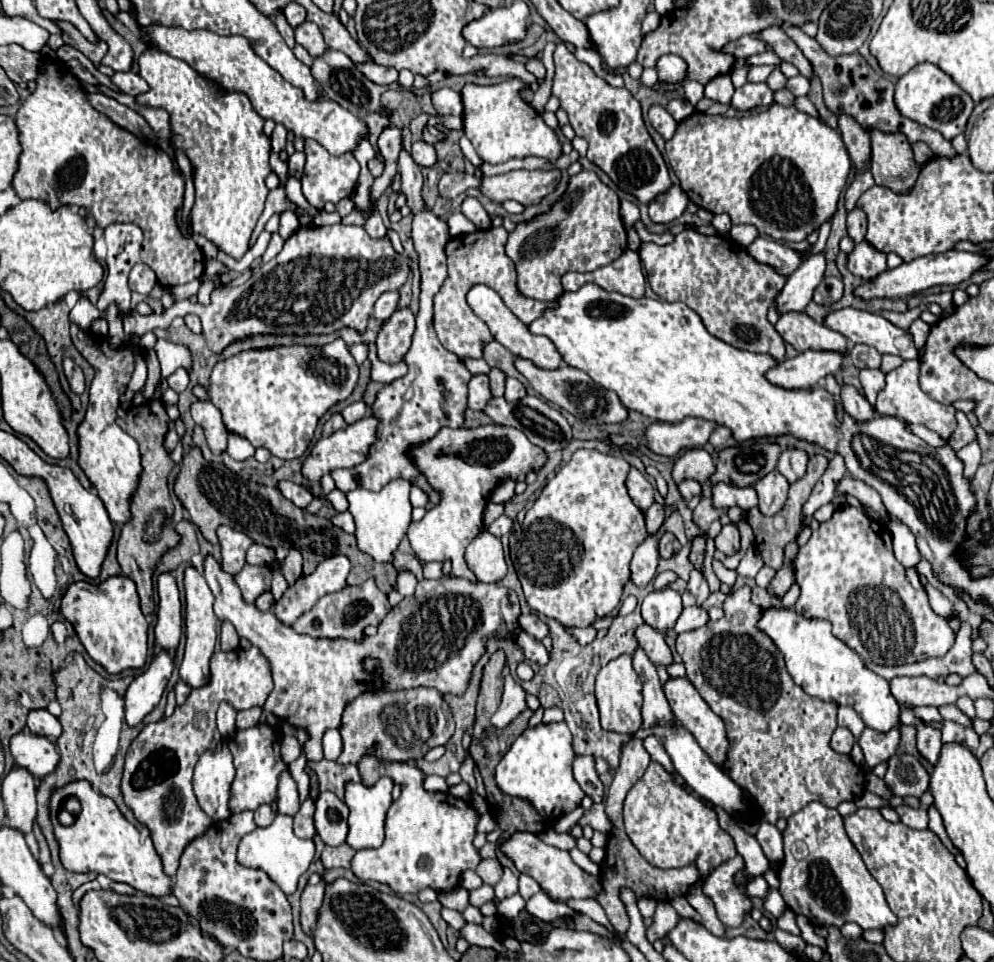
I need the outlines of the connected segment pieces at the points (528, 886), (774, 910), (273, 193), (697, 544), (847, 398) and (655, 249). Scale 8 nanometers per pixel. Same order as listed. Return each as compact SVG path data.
M520 874L520 896L524 898L524 900L528 900L530 896L534 896L536 892L542 892L542 888L540 888L540 884L532 878L532 876L528 876L528 874Z
M770 890L768 898L766 898L766 910L768 910L774 918L778 918L778 916L782 916L782 912L786 912L786 902L782 900L782 896L780 896L778 890Z
M284 186L276 188L276 190L270 190L268 200L266 200L266 208L264 208L262 216L258 218L256 230L253 231L250 238L250 248L254 245L254 240L258 238L260 230L264 230L264 226L266 226L266 222L268 222L268 218L270 218L272 214L280 214L280 212L284 212L284 210L294 210L294 208L296 208L296 204L288 200L288 196L286 196L286 192L284 192Z
M696 536L692 540L692 554L690 554L690 560L696 570L702 570L702 558L704 558L704 538Z
M850 384L842 386L842 404L844 404L846 412L856 420L870 420L872 418L870 402Z
M694 230L676 234L668 246L644 242L640 246L640 260L650 288L668 302L684 302L696 310L712 336L740 350L770 354L778 362L784 360L784 340L766 314L774 296L786 284L786 276L780 276L772 266L756 262L730 238L704 236Z

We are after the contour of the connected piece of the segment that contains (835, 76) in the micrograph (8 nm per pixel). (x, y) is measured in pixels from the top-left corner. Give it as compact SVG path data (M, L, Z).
M782 24L782 30L798 44L802 54L812 62L814 70L818 72L818 76L822 80L822 90L824 90L824 104L830 112L834 112L836 116L846 114L846 116L854 118L868 132L870 130L880 130L880 132L886 132L886 134L902 132L908 138L910 144L926 142L936 156L946 156L946 158L956 156L956 150L952 148L952 144L940 132L934 132L932 128L920 126L918 122L912 122L910 118L904 118L898 112L898 108L894 104L894 84L884 80L882 76L878 76L858 52L832 58L820 48L820 44L814 38L806 36L802 32L802 28L798 28L794 24Z

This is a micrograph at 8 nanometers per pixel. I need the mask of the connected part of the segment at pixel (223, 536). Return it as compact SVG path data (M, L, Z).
M218 526L218 542L222 548L222 570L236 574L246 564L244 558L248 548L254 544L254 540L250 540L250 536L234 528Z

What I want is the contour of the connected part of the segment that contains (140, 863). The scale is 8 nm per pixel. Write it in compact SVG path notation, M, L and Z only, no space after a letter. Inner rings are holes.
M70 782L64 788L56 790L50 800L54 834L60 844L60 860L70 872L96 872L108 876L112 882L130 884L136 892L146 896L164 898L172 894L172 880L164 874L160 856L154 850L152 838L140 838L140 832L122 816L114 800L92 790L90 782ZM70 798L78 798L80 812L74 818L74 824L62 826L58 814L64 810Z

